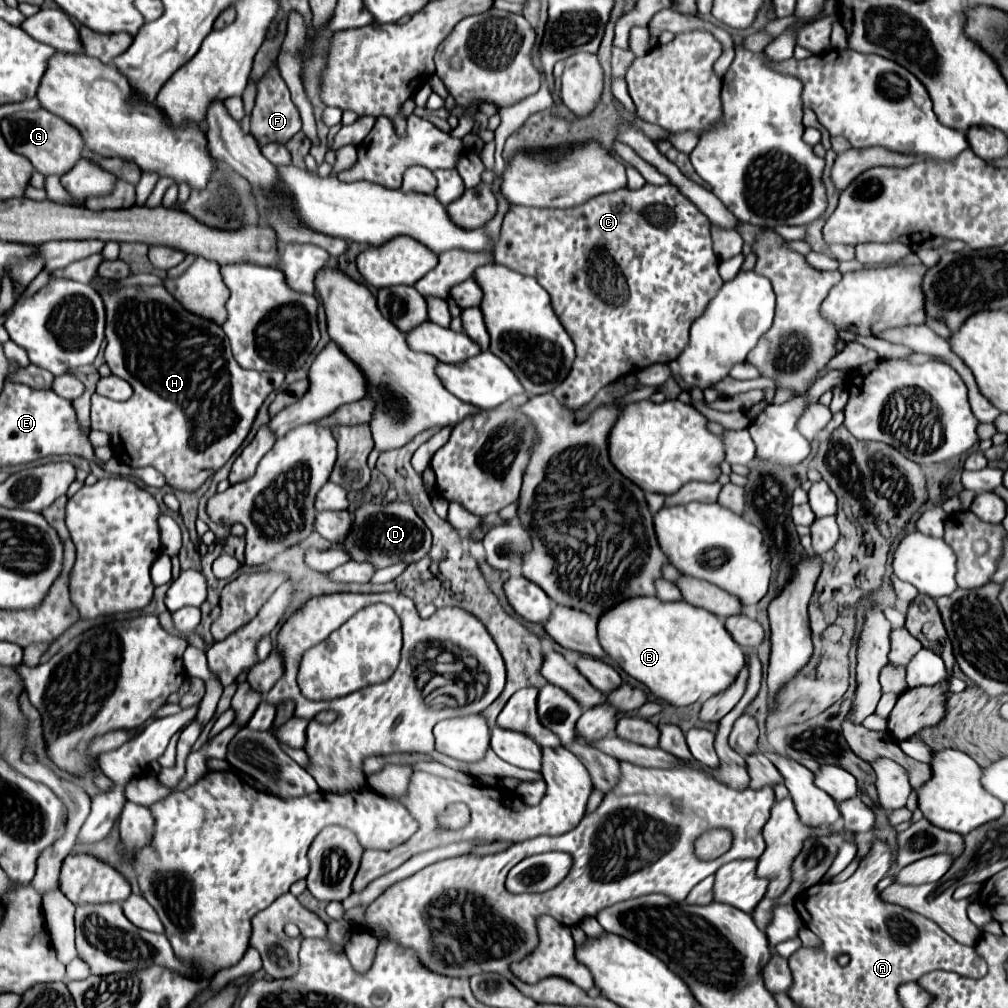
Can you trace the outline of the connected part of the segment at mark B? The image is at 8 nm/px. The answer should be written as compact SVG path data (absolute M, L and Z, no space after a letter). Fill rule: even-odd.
M629 598L615 606L615 610L607 610L603 618L597 622L599 630L599 644L603 650L617 662L621 670L625 670L631 678L643 682L659 700L671 706L689 706L697 702L703 694L719 694L737 678L739 670L743 668L743 650L725 630L723 622L703 610L695 608L687 602L661 602L659 598Z

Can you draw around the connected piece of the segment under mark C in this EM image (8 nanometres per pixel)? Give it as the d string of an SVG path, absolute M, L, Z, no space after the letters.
M645 184L641 190L615 190L615 192L607 192L601 194L581 206L575 208L567 208L567 210L551 210L551 208L531 208L531 206L513 206L509 210L509 214L503 220L501 226L501 236L499 236L499 244L495 244L495 262L503 264L515 272L521 272L525 276L535 276L537 282L549 292L551 296L551 306L557 314L557 318L561 320L563 328L567 330L567 334L571 336L571 340L575 342L575 362L571 372L567 374L567 378L563 380L563 384L559 384L553 390L553 396L559 400L561 406L567 406L569 410L579 410L581 406L585 406L587 402L593 400L593 396L605 388L607 384L615 382L617 378L621 378L623 374L629 372L637 372L641 368L647 368L651 364L667 364L671 360L675 360L683 348L689 342L689 328L691 324L705 312L707 304L711 302L711 298L715 298L715 294L719 292L719 288L723 286L721 276L717 272L719 260L713 254L711 248L711 232L709 232L709 220L705 218L705 214L701 214L701 210L697 210L695 204L691 204L683 194L679 194L679 190L671 184L665 186L651 186Z

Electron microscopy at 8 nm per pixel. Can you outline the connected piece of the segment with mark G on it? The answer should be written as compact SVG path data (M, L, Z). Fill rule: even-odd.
M41 108L35 112L19 112L3 118L1 132L7 144L11 146L11 150L29 158L33 168L43 176L49 176L49 174L61 176L69 172L81 160L81 150L85 148L81 134L71 124Z

